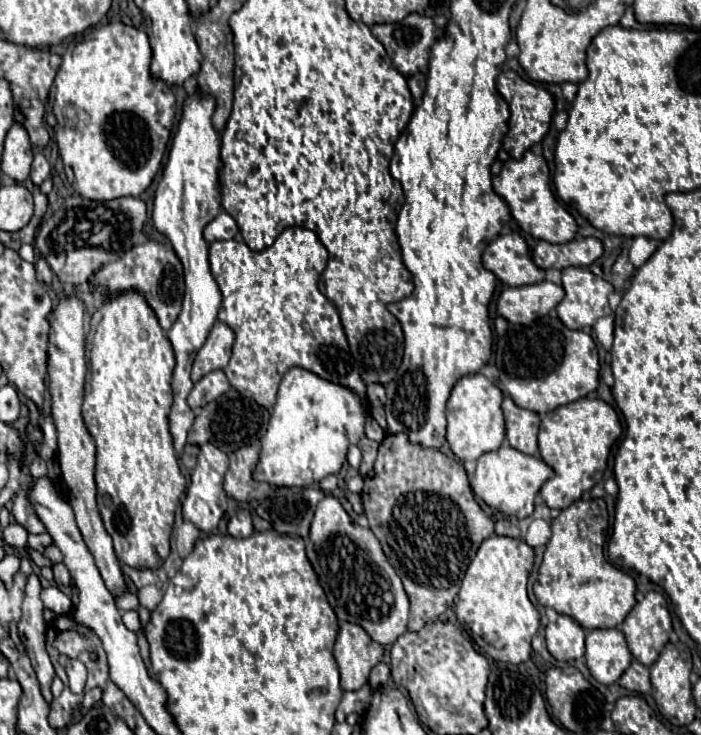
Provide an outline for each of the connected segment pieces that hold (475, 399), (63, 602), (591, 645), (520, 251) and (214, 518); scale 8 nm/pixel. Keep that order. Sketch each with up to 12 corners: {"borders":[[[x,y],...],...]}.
{"borders":[[[481,373],[447,401],[447,443],[461,461],[505,439],[501,389]],[[59,587],[43,589],[40,597],[45,607],[67,615],[71,599]],[[593,629],[585,659],[595,681],[615,683],[631,663],[619,629]],[[519,233],[501,235],[483,251],[483,267],[509,287],[539,283]],[[201,445],[183,501],[183,519],[205,533],[227,509],[229,461]]]}

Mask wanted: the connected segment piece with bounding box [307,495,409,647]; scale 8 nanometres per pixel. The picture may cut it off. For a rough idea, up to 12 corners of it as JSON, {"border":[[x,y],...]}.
{"border":[[333,495],[311,561],[337,619],[383,647],[409,599],[377,537]]}

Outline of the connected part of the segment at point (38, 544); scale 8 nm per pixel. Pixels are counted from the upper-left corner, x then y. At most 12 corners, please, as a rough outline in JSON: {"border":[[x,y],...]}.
{"border":[[48,533],[29,534],[27,546],[43,553],[53,540]]}

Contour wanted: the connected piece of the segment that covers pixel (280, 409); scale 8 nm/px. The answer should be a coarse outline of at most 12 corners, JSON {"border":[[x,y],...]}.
{"border":[[281,379],[253,479],[309,487],[365,435],[357,393]]}

